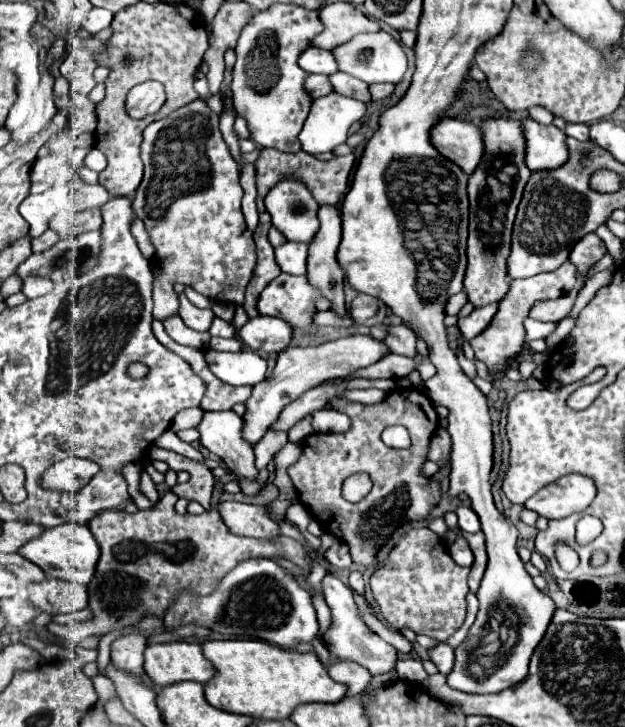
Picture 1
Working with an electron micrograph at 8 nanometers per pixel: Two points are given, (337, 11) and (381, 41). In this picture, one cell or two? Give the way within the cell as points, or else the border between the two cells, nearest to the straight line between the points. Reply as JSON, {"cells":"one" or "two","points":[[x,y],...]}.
{"cells":"two","points":[[332,51],[338,48],[338,46],[349,42],[357,35],[376,33],[382,28]]}

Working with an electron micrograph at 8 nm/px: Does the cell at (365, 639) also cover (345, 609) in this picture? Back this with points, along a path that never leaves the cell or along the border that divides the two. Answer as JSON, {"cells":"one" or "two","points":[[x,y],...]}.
{"cells":"one","points":[[355,626]]}

